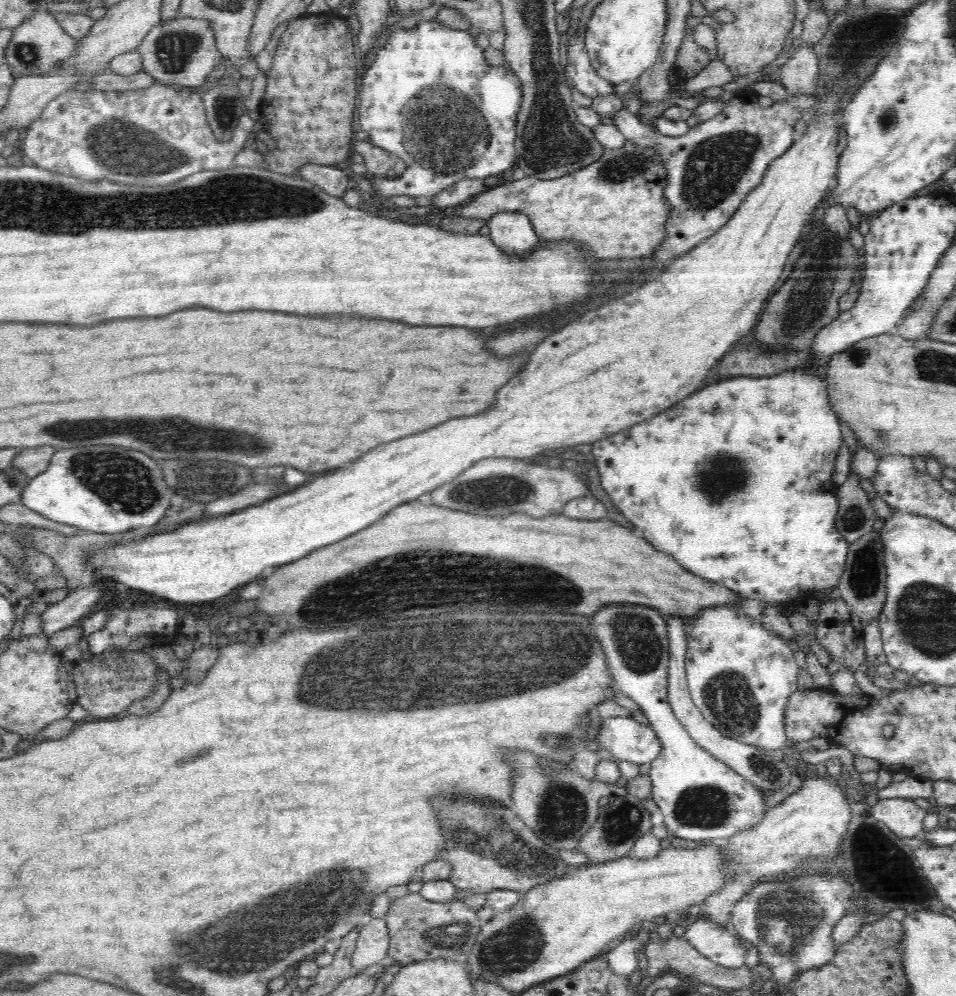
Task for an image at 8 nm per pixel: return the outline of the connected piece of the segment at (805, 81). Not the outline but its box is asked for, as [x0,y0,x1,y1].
[772,43,821,91]

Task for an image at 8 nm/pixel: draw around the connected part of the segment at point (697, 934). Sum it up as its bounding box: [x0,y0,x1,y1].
[685,921,748,968]

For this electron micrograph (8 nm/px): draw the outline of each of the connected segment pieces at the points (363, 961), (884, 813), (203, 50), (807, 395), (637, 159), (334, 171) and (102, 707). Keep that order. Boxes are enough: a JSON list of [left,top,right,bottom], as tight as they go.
[[352,918,389,973],[871,798,927,838],[138,16,222,87],[591,372,849,613],[452,141,674,264],[293,165,350,197],[73,647,165,719]]

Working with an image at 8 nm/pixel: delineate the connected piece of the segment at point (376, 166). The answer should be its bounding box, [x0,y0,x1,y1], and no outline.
[356,143,406,177]

